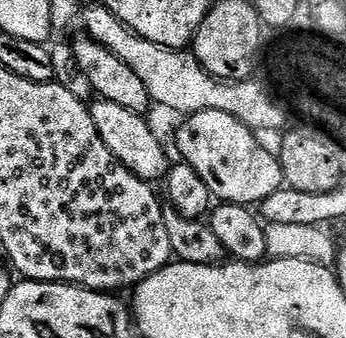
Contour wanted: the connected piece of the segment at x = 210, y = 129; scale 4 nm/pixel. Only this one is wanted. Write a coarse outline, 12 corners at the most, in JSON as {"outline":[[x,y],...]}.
{"outline":[[222,110],[191,113],[179,159],[217,201],[256,206],[279,159]]}

